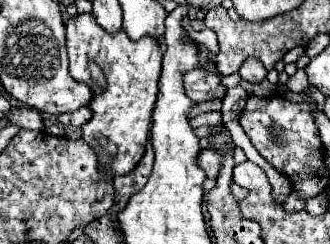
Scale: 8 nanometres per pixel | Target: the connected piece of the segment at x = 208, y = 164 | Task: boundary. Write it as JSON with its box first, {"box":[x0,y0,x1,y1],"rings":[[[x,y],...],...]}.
{"box":[197,149,223,179],"rings":[[[201,149],[199,155],[197,155],[197,165],[205,171],[205,175],[209,179],[217,179],[221,163],[223,163],[221,155],[215,155],[211,149]]]}

